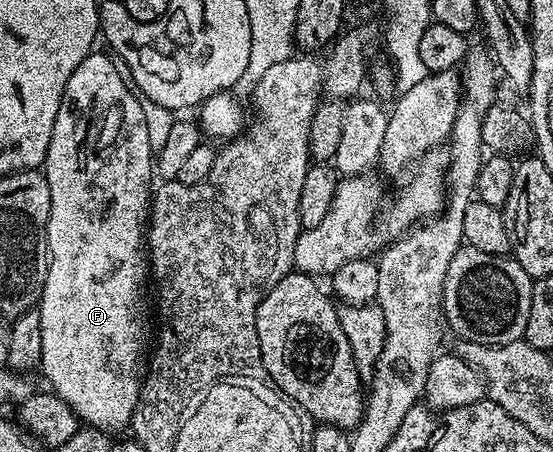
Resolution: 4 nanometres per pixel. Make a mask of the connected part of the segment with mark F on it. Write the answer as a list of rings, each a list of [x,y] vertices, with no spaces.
[[[99,51],[91,52],[77,67],[77,71],[73,71],[73,75],[69,75],[69,83],[65,83],[65,91],[61,95],[61,107],[57,111],[57,123],[53,123],[53,139],[49,139],[49,151],[47,152],[47,160],[45,162],[45,172],[47,175],[47,182],[49,183],[49,199],[51,200],[49,223],[47,224],[47,256],[49,260],[47,262],[47,278],[43,284],[43,295],[39,299],[37,308],[41,315],[41,370],[43,369],[44,375],[47,376],[48,383],[51,384],[48,386],[50,386],[57,396],[61,399],[65,399],[65,403],[69,403],[69,407],[73,407],[73,411],[78,415],[80,422],[82,422],[84,426],[92,429],[104,429],[105,432],[114,434],[116,432],[115,429],[126,430],[128,426],[130,426],[131,416],[139,402],[139,388],[143,386],[145,370],[149,364],[149,345],[147,349],[147,297],[143,294],[143,288],[145,288],[146,285],[149,285],[149,261],[145,256],[145,234],[149,224],[149,210],[151,208],[151,198],[153,196],[153,184],[151,185],[151,181],[153,182],[153,150],[149,143],[149,130],[145,127],[145,114],[141,111],[139,97],[133,92],[128,78],[121,72],[120,66],[116,64],[106,52],[104,53],[105,54],[99,53]]]

